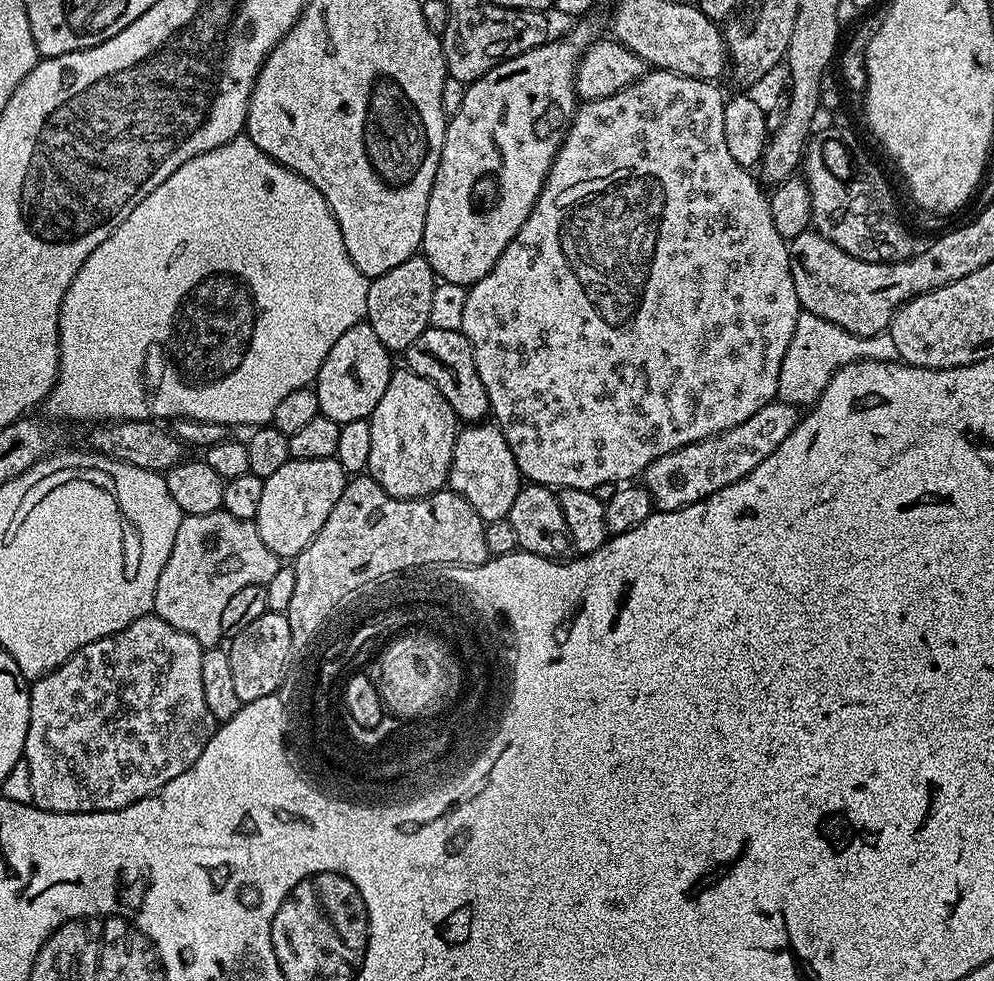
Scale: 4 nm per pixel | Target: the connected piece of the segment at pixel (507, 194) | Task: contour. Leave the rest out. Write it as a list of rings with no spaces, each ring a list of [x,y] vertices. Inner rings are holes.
[[[581,19],[569,36],[561,40],[552,38],[534,50],[526,50],[526,54],[518,54],[518,58],[494,66],[494,70],[465,87],[462,110],[450,117],[444,129],[442,154],[426,206],[422,254],[443,283],[465,286],[478,283],[494,262],[502,258],[502,250],[506,250],[514,234],[522,230],[522,222],[530,218],[534,202],[544,189],[544,179],[562,146],[564,133],[576,115],[576,69],[581,56],[598,36],[590,21]]]

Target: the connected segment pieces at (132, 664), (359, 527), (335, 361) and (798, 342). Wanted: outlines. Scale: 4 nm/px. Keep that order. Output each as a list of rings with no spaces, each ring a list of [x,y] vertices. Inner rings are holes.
[[[149,614],[130,622],[122,630],[102,638],[98,642],[90,642],[82,646],[62,666],[45,676],[31,681],[30,687],[30,726],[26,730],[23,760],[30,766],[30,790],[32,804],[47,812],[116,812],[158,791],[166,782],[178,778],[188,768],[198,762],[198,754],[206,750],[206,742],[216,733],[218,722],[206,707],[206,698],[202,698],[202,654],[204,649],[199,642],[190,638],[190,634],[182,634],[174,630],[161,616]]]
[[[367,474],[353,475],[344,485],[342,498],[340,499],[338,507],[334,510],[330,510],[330,518],[326,518],[326,522],[322,522],[322,530],[318,530],[318,534],[314,534],[312,541],[294,558],[294,567],[296,569],[296,573],[294,574],[294,595],[290,597],[290,606],[286,613],[288,621],[290,622],[290,634],[293,638],[314,636],[314,631],[316,625],[320,622],[320,618],[324,616],[324,613],[328,612],[328,608],[332,607],[333,601],[336,601],[341,593],[347,592],[349,588],[355,588],[357,584],[363,584],[364,581],[369,580],[369,577],[379,576],[381,573],[388,572],[388,569],[404,567],[406,564],[410,564],[414,568],[422,568],[425,564],[433,564],[434,562],[464,565],[473,568],[479,564],[485,564],[485,562],[490,559],[490,553],[486,546],[486,534],[484,533],[484,525],[486,522],[474,510],[474,506],[470,506],[470,502],[466,502],[466,498],[462,498],[458,493],[451,490],[441,490],[432,492],[429,496],[419,496],[413,500],[384,502],[388,504],[380,504],[380,500],[382,501],[383,496],[384,491],[382,490],[382,486],[378,486],[378,482],[374,482],[371,476]]]
[[[366,322],[350,326],[338,342],[334,342],[330,354],[326,354],[326,362],[318,370],[314,387],[318,394],[320,415],[330,418],[339,424],[368,420],[374,406],[378,406],[382,394],[386,394],[386,386],[390,386],[390,378],[394,371],[393,353],[378,339],[378,334]]]
[[[801,311],[794,326],[794,338],[790,338],[790,346],[786,346],[786,358],[782,358],[782,370],[778,370],[776,394],[779,403],[797,406],[815,404],[822,390],[826,390],[830,378],[834,378],[842,366],[857,364],[859,360],[899,361],[898,346],[894,346],[891,331],[885,330],[876,336],[854,336],[836,324],[829,324],[820,316],[815,316],[813,312]]]

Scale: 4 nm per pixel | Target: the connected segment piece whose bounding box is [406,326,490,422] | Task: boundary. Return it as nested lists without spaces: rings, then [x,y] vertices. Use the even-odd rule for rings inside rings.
[[[428,327],[414,342],[410,342],[406,353],[407,371],[426,378],[450,402],[457,421],[480,422],[489,415],[486,386],[482,386],[482,378],[478,378],[478,366],[474,366],[474,354],[470,342],[464,333],[454,330],[438,330]],[[485,415],[485,416],[484,416]]]

